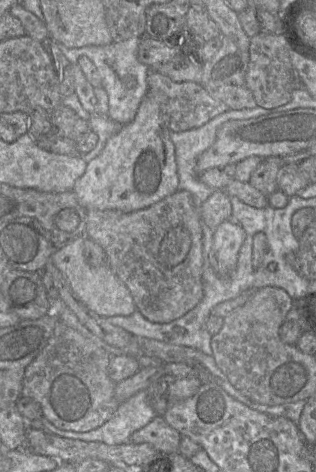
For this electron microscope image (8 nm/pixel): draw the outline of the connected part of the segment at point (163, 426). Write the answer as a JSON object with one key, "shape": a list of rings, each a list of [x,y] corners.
{"shape":[[[156,416],[150,423],[132,434],[131,442],[147,443],[158,452],[174,453],[179,451],[181,436],[162,416]]]}

